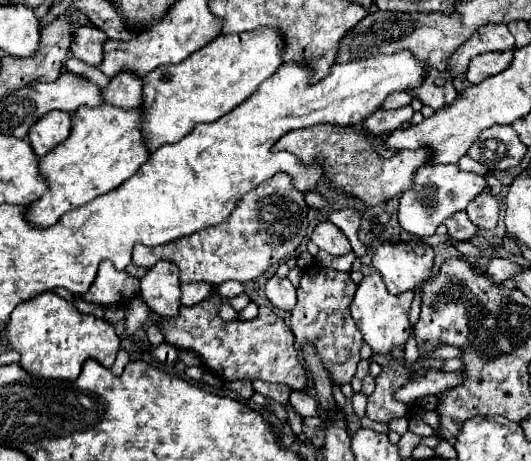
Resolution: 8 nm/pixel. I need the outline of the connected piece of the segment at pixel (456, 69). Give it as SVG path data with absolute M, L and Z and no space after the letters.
M486 24L478 28L456 52L452 54L452 60L448 60L452 76L458 76L468 70L468 62L476 54L484 52L496 52L514 48L514 36L510 34L506 24Z

